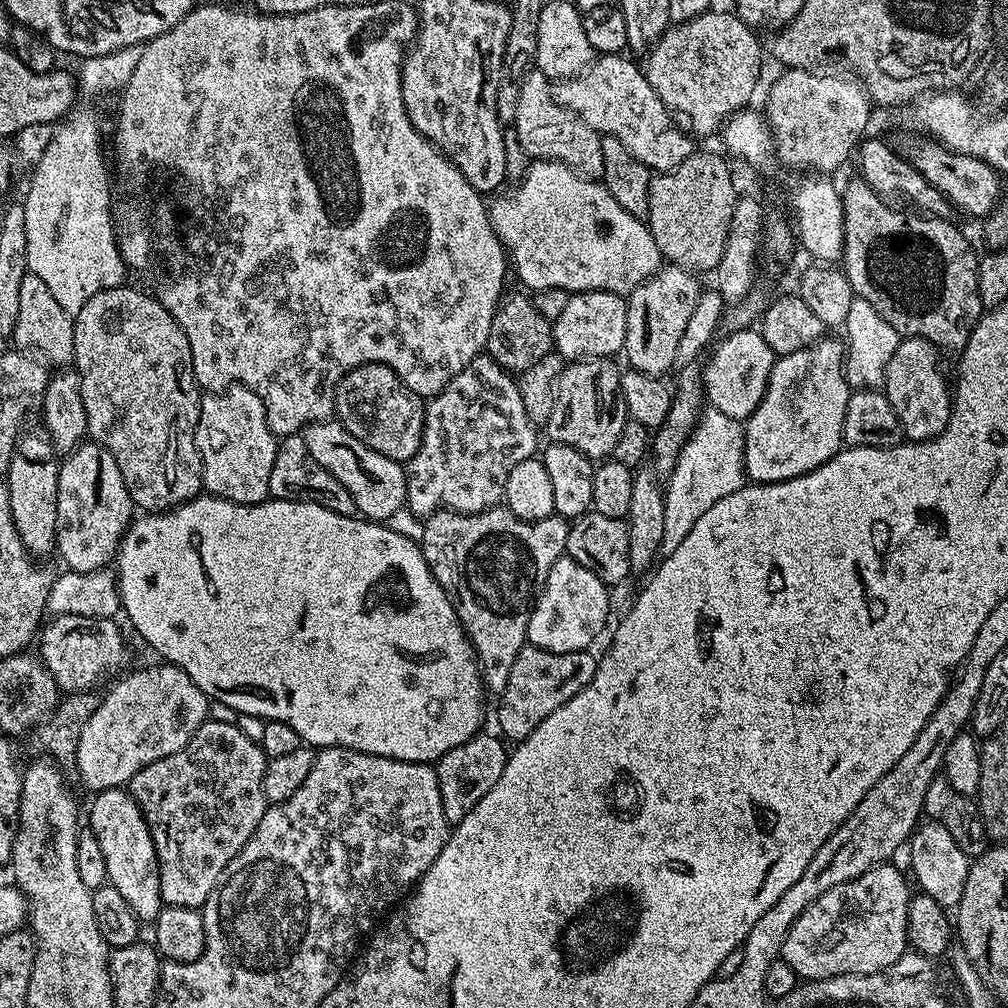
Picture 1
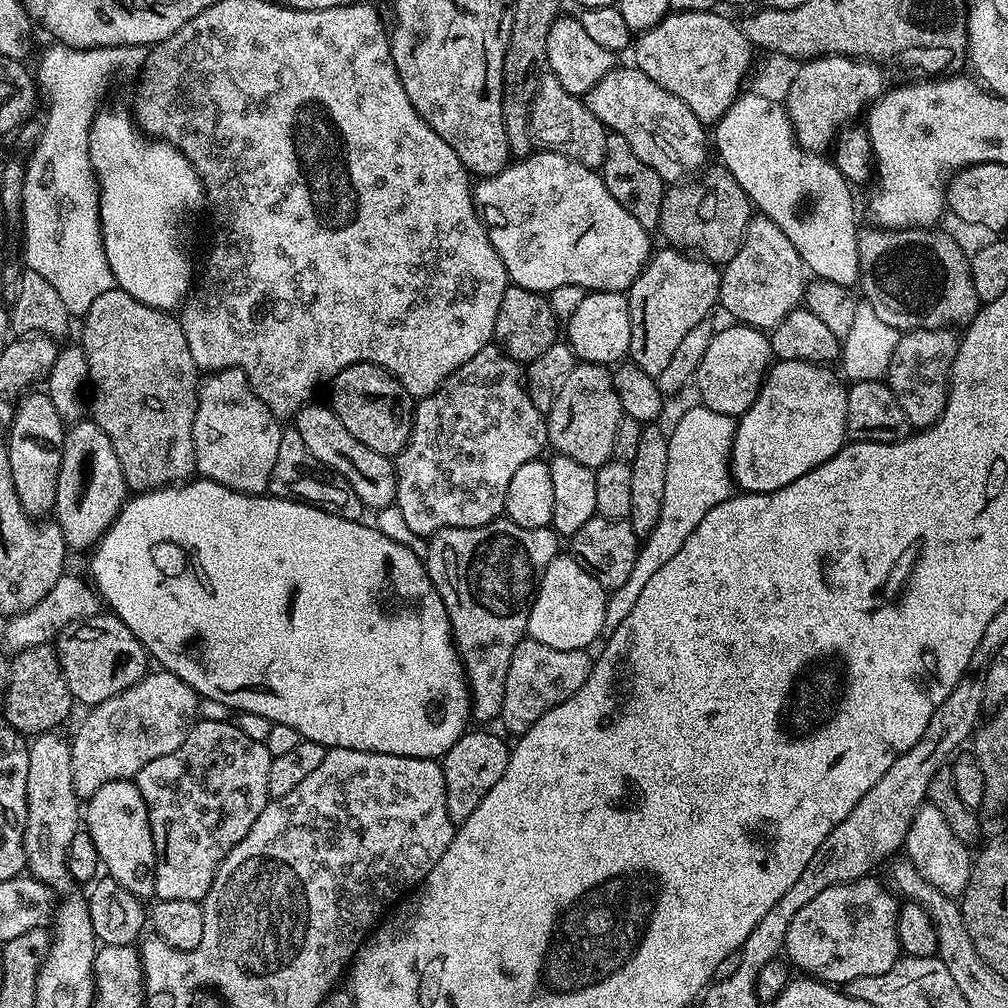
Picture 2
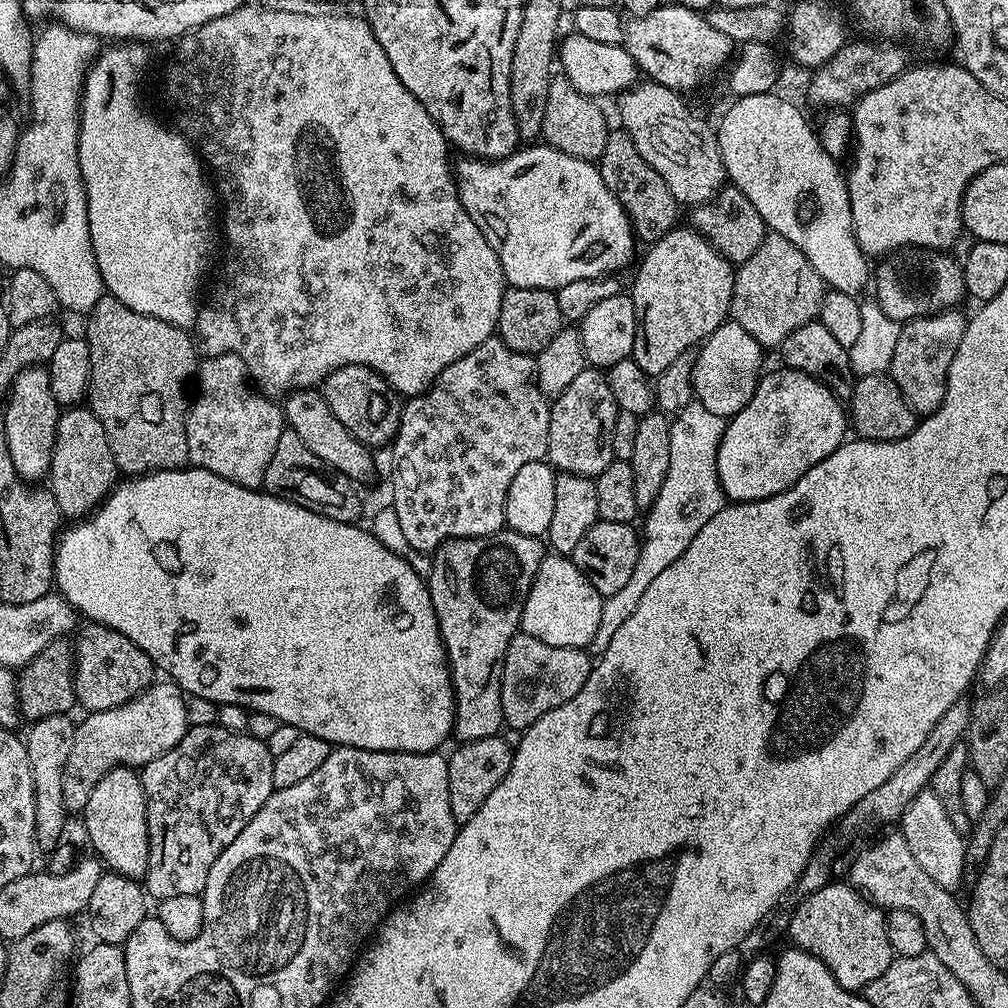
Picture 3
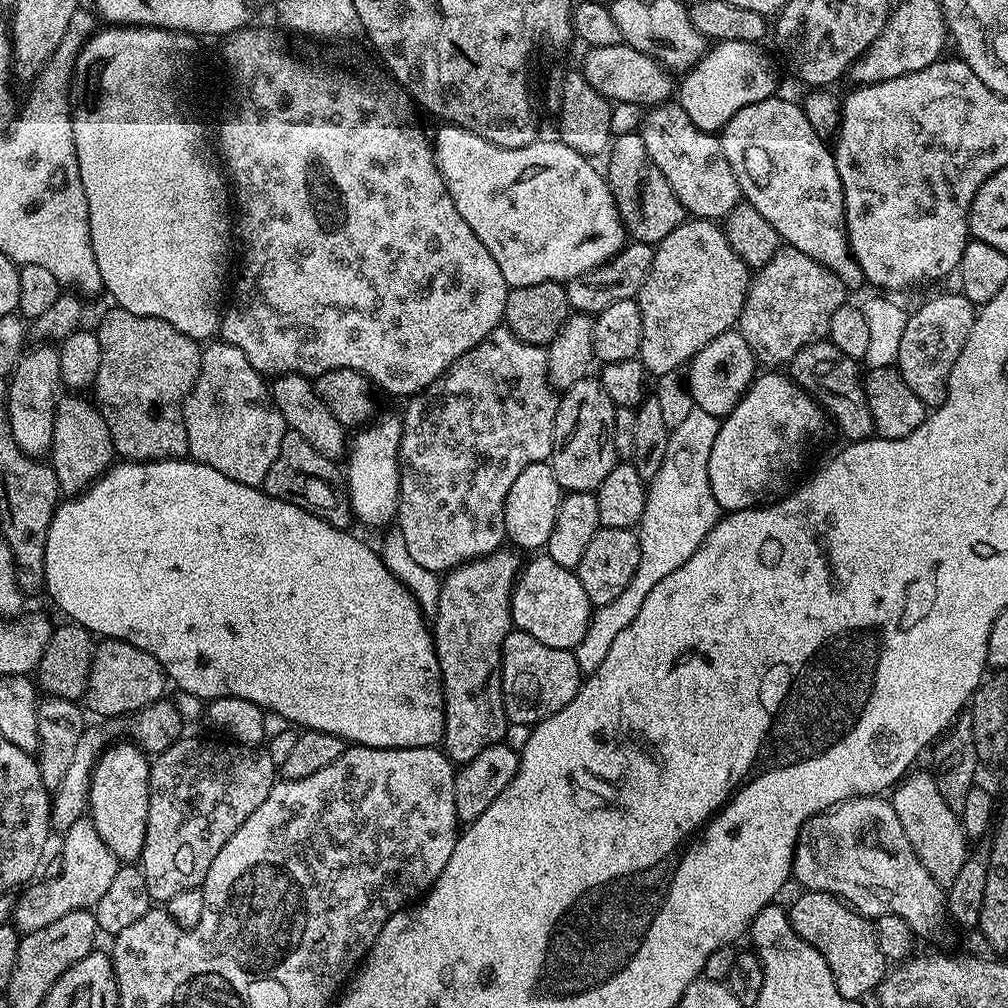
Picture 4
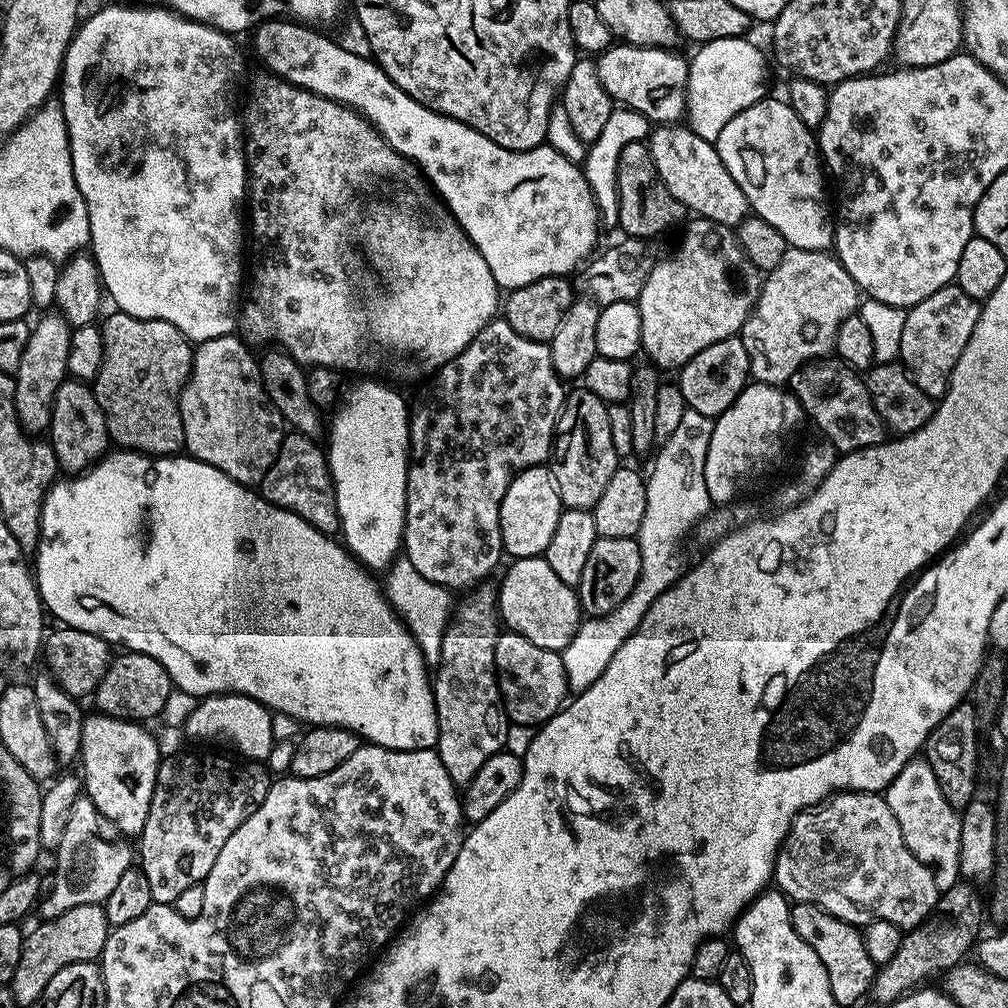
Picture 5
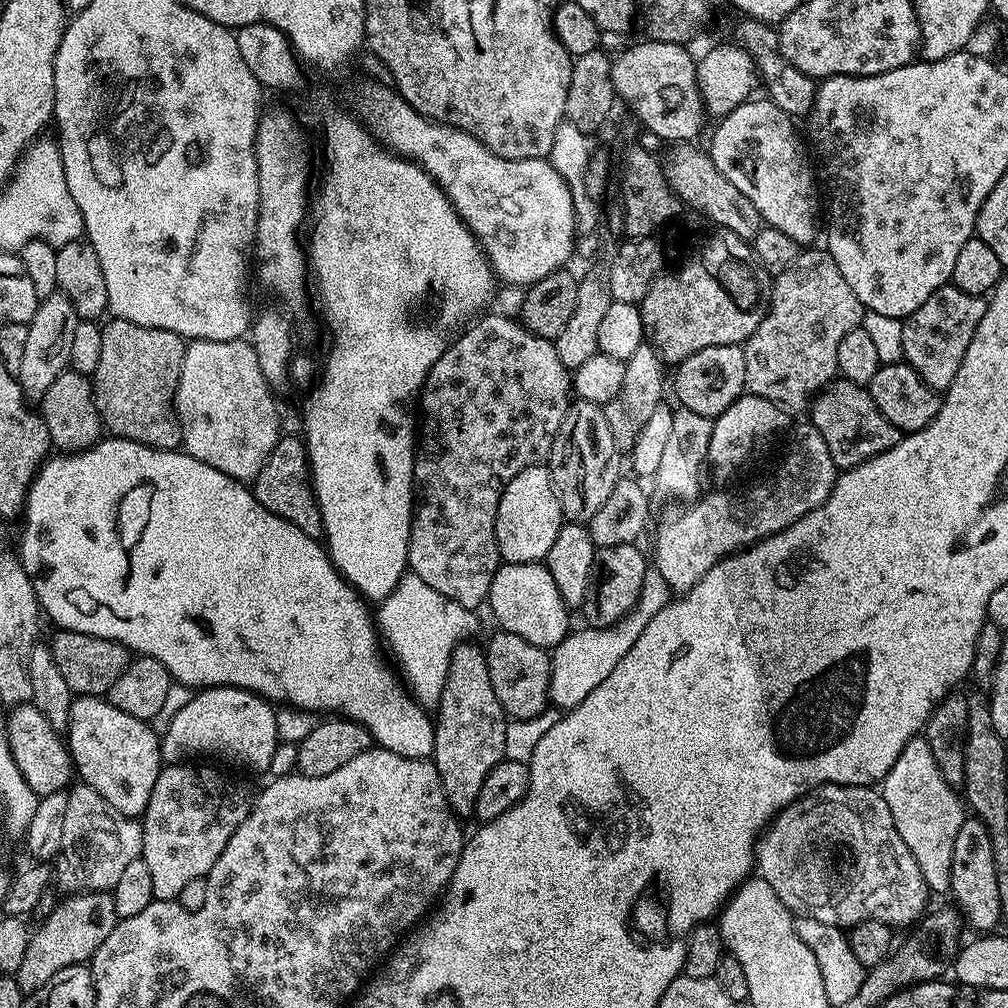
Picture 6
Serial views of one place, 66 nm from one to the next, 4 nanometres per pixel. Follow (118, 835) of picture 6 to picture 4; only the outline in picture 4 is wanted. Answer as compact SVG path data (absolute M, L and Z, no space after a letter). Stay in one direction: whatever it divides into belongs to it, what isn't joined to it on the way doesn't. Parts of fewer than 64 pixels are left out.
M81 818L63 833L64 852L60 861L60 872L53 880L41 879L27 885L16 896L16 909L12 911L11 923L17 932L23 934L42 930L42 926L50 926L50 922L58 922L62 914L70 914L83 908L95 909L98 898L106 894L110 881L116 871L122 867L121 861L102 842L98 830L92 825L91 819Z

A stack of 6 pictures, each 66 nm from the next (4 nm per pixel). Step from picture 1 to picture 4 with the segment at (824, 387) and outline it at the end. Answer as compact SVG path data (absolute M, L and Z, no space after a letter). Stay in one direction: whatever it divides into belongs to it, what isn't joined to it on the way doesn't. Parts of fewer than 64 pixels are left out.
M776 370L765 372L768 372L765 376L760 374L753 379L738 406L720 420L718 438L714 438L714 450L710 450L710 490L714 490L714 498L725 513L757 507L761 503L760 496L768 496L771 492L783 493L793 483L791 480L795 478L808 447L822 439L824 431L830 428L824 409L791 376L779 376Z

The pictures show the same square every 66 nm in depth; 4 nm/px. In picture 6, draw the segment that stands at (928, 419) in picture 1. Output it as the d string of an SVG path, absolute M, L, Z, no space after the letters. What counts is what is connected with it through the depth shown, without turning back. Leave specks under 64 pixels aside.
M949 282L940 288L914 314L904 320L902 326L902 350L904 360L938 393L943 393L954 382L954 374L958 374L958 366L962 366L962 358L966 358L966 346L974 338L974 330L978 330L978 322L988 309L988 300L983 296L966 294L966 290L958 290Z

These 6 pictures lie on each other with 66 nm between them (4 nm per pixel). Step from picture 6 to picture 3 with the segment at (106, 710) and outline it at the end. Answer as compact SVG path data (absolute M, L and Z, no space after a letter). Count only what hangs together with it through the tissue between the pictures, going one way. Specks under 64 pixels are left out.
M135 767L112 768L94 786L82 813L84 832L92 843L91 851L111 871L131 880L143 881L148 875L148 802L144 799L140 773Z

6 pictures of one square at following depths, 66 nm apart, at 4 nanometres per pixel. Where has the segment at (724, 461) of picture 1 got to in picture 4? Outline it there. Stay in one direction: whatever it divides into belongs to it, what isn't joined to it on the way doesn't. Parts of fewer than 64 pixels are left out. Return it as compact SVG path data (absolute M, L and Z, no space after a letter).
M695 406L690 415L677 428L668 433L666 458L662 458L662 466L658 466L658 474L647 485L644 498L642 518L638 525L640 538L640 557L638 570L634 570L634 578L630 578L630 586L614 598L614 602L606 602L606 606L596 608L592 613L592 621L588 624L582 642L576 645L576 661L581 673L590 674L598 666L602 666L602 658L606 658L614 638L634 622L638 610L642 610L642 602L646 602L646 594L666 578L666 574L674 574L702 546L706 534L720 521L722 509L714 498L714 490L710 490L710 450L714 450L714 438L718 438L720 420L714 414L706 414L706 410Z

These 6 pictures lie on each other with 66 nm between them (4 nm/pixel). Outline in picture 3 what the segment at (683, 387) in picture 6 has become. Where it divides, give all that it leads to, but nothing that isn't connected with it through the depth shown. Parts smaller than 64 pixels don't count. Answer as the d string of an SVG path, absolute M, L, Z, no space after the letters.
M727 319L723 324L718 326L718 330L714 330L708 339L703 341L699 345L698 351L696 352L696 361L694 362L694 370L692 371L692 391L694 393L695 399L702 406L706 406L706 410L711 410L713 414L718 414L719 416L725 418L731 418L738 414L738 410L742 410L742 406L746 406L746 402L750 402L750 398L754 394L756 389L756 383L759 382L762 375L762 367L760 368L760 363L763 362L764 356L766 356L765 349L761 348L760 344L754 338L750 338L750 334L746 334L746 330L742 330L742 326L738 326L738 322L734 319Z

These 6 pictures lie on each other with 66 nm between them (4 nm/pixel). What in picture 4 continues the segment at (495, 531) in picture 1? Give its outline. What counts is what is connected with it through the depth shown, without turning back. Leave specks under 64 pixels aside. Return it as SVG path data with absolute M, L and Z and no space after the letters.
M501 546L489 556L468 560L453 568L443 577L440 598L434 613L432 641L436 644L436 657L440 667L440 682L444 685L444 739L442 751L453 765L459 766L478 758L486 746L494 746L505 739L510 721L504 709L504 695L500 685L502 646L514 630L512 622L512 592L516 588L522 560L511 547Z

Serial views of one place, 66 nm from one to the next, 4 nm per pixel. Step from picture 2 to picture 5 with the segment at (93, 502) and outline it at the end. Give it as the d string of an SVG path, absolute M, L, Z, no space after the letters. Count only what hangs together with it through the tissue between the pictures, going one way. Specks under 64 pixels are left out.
M66 378L58 386L56 397L52 403L52 421L48 423L46 432L50 437L50 443L56 455L57 465L63 471L65 468L68 471L65 473L68 474L83 474L87 472L110 448L108 427L106 426L106 418L102 414L102 406L98 406L98 398L95 391L83 380Z

